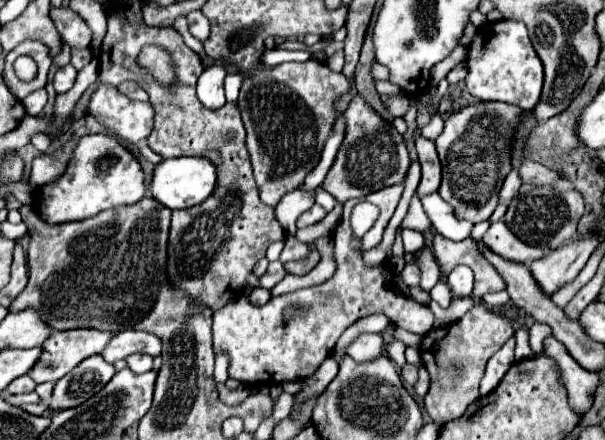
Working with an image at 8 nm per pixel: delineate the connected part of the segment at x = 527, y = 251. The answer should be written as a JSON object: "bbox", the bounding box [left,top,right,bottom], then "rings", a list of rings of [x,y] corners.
{"bbox":[482,222,544,266],"rings":[[[494,222],[490,224],[488,232],[482,238],[484,248],[490,248],[490,252],[496,252],[498,256],[502,256],[504,260],[510,262],[520,262],[530,266],[534,260],[540,260],[544,256],[542,248],[532,248],[524,242],[520,242],[508,228],[504,222]]]}

